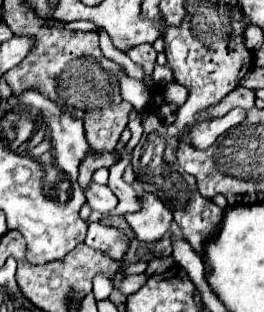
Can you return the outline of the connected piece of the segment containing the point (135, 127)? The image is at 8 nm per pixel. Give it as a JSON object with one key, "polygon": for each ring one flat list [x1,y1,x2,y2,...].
{"polygon":[[133,109,130,113,128,122,128,128,130,129,132,136,125,147,125,151,127,154,131,153,133,148,140,141,140,138,143,133,142,120,143,120,142,115,139,112,137,112,137,110]]}

